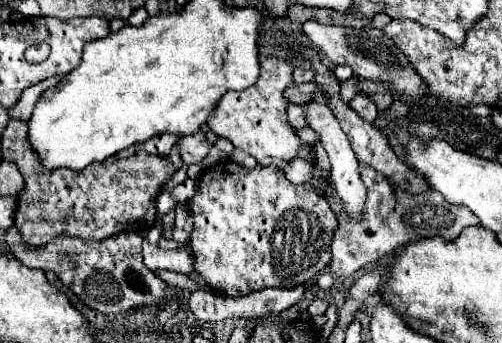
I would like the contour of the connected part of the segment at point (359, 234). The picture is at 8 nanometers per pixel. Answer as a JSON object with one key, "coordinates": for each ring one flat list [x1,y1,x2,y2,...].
{"coordinates":[[360,166,360,170,362,182,368,188,368,204,364,210,364,220,360,220,360,224,348,224,348,220,344,220,344,210,340,208,340,198,332,188,328,172,316,168,316,176,310,182,316,188,316,192,320,192,330,202,332,210,340,220,340,226,334,234,334,258,330,260,330,272,334,272,336,276,352,276,354,272,358,272,358,268,378,262,380,258,392,254,396,248,404,244,432,236,442,236,450,240,456,238,466,226,480,224,476,216,468,212,468,208,456,208,448,204,444,196,440,196,438,192,428,190,424,196,412,196,408,192,402,192,400,188,394,188,380,172,368,166]]}

